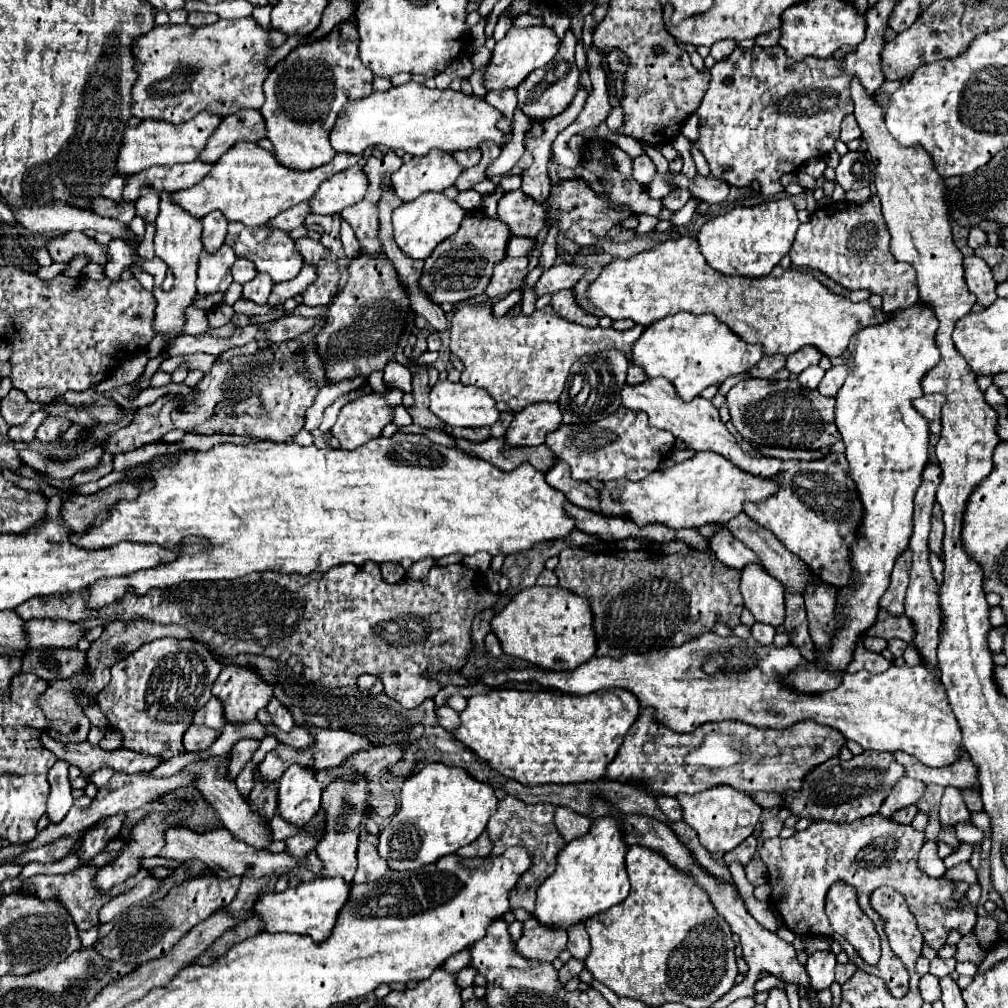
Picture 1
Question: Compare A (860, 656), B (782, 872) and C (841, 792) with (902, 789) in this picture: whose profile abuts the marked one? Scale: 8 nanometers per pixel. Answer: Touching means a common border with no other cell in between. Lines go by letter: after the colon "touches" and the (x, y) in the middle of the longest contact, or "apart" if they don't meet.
A: apart
B: touches (883, 816)
C: touches (890, 791)

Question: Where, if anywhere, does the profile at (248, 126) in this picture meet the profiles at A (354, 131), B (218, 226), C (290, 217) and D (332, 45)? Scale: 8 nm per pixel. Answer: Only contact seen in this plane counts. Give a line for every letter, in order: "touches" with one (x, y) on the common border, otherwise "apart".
A: apart
B: apart
C: apart
D: touches (264, 122)

